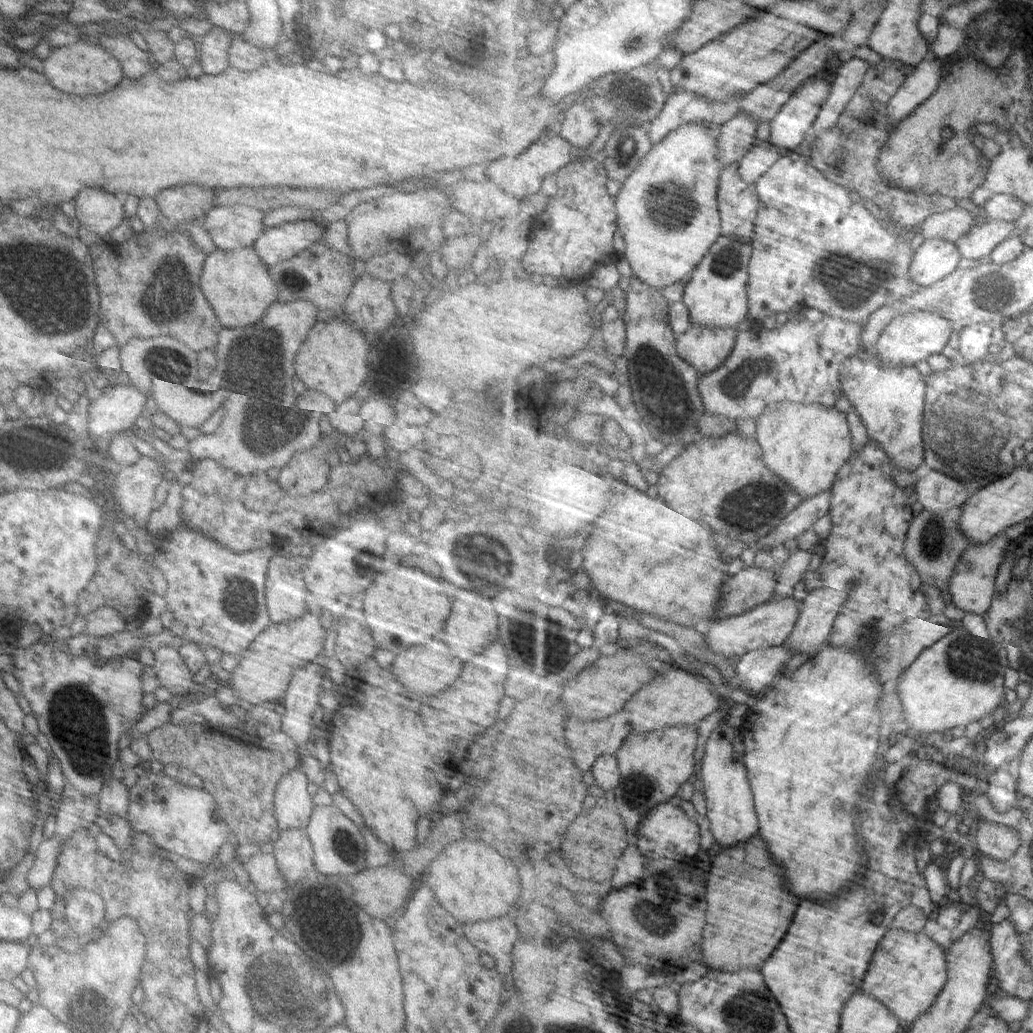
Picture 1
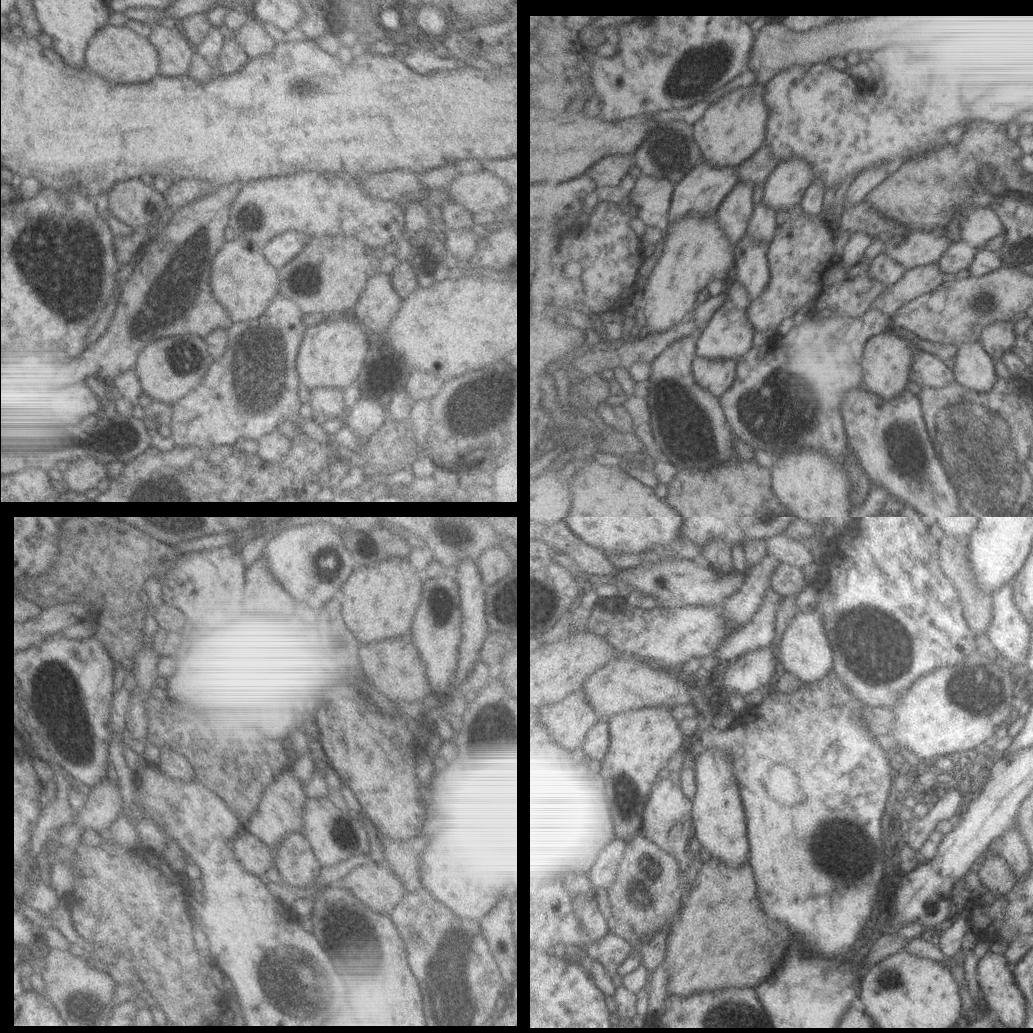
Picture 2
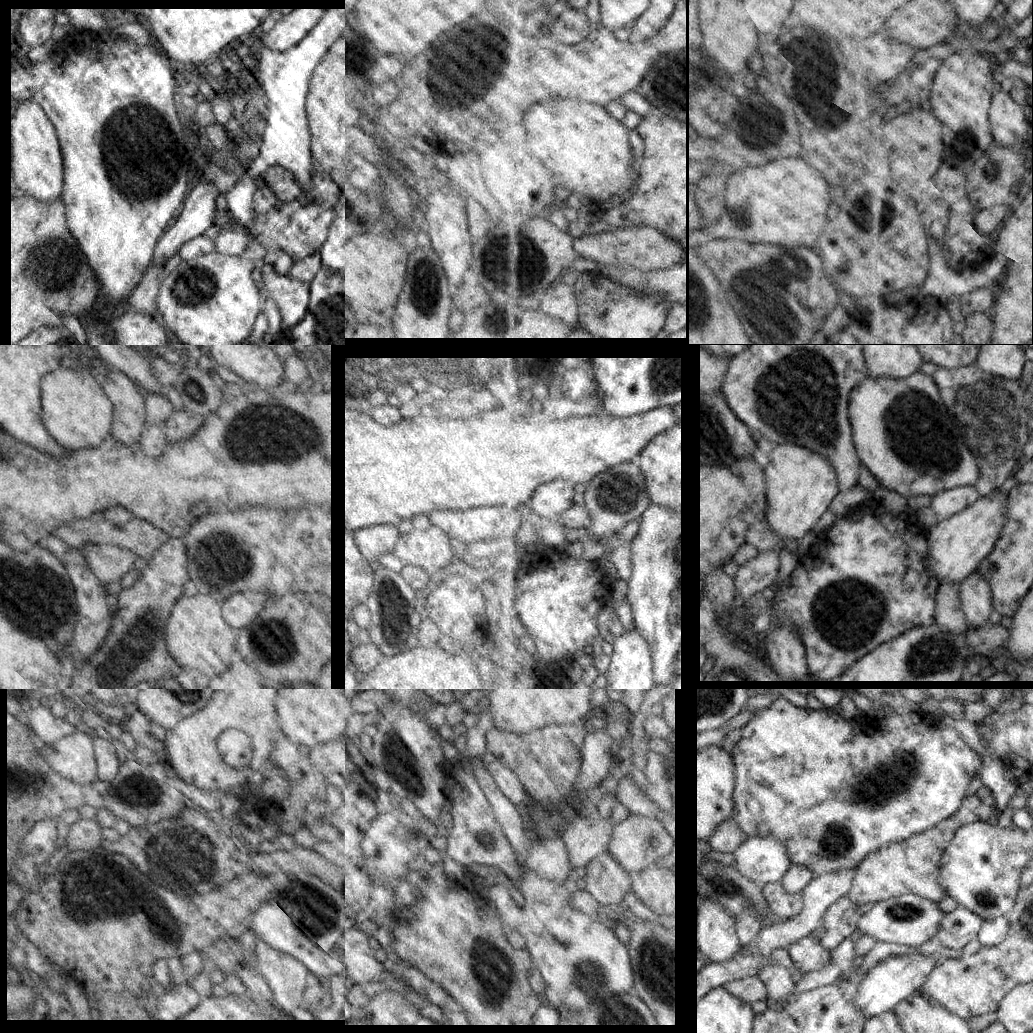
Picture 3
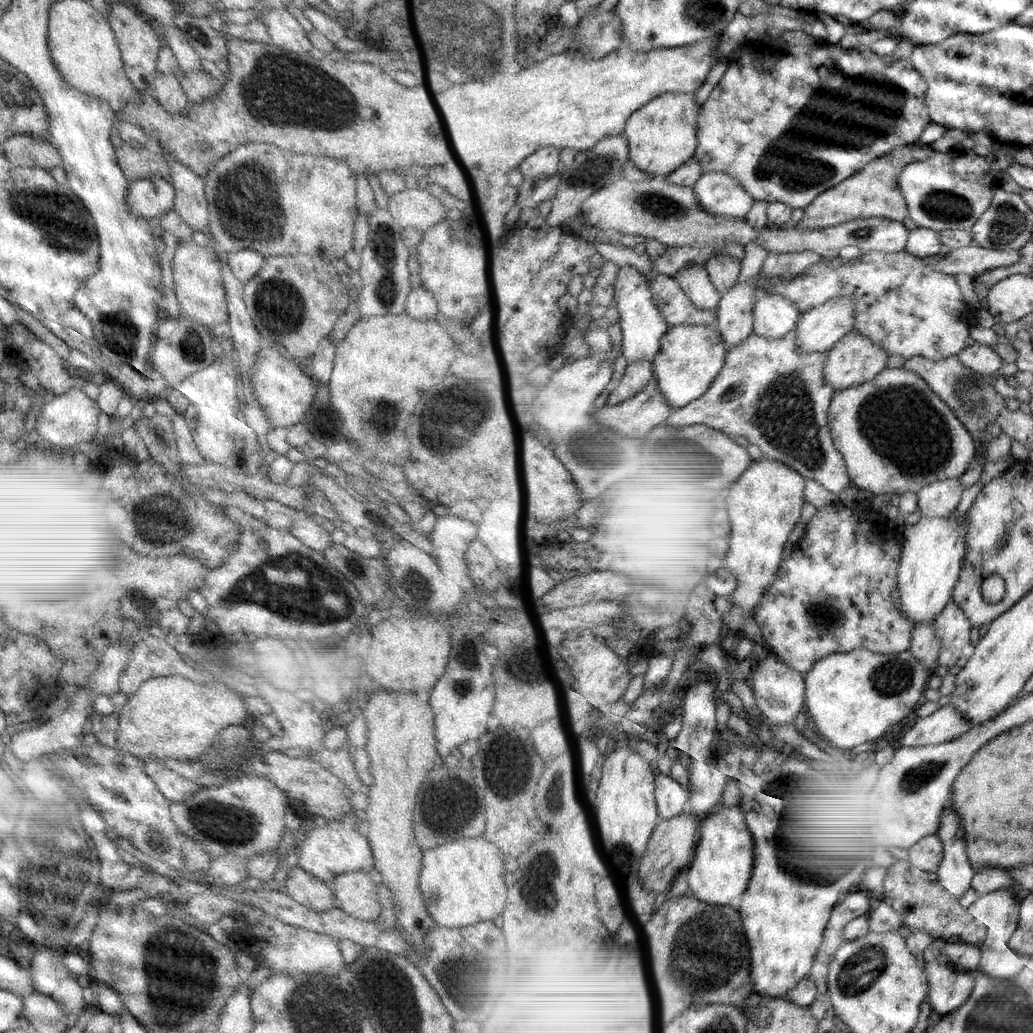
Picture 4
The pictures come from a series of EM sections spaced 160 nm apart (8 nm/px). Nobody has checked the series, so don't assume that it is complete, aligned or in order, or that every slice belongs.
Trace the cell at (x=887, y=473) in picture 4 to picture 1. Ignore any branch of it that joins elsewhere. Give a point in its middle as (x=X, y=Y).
(x=891, y=402)

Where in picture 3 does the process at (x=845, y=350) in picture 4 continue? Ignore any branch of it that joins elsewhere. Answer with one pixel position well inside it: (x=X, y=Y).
(x=891, y=353)

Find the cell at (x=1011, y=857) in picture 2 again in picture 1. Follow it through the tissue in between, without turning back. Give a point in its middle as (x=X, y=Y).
(x=1003, y=792)

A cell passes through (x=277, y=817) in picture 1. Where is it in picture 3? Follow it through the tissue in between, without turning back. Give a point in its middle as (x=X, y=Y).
(x=588, y=835)

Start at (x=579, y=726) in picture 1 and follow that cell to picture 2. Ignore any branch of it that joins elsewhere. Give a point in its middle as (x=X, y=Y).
(x=570, y=721)

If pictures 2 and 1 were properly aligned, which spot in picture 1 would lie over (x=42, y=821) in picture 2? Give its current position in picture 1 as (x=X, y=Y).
(x=46, y=836)

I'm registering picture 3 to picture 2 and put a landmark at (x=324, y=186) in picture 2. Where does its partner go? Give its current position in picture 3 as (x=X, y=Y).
(x=293, y=537)

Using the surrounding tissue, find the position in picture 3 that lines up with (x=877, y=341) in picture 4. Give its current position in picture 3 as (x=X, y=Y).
(x=895, y=352)

